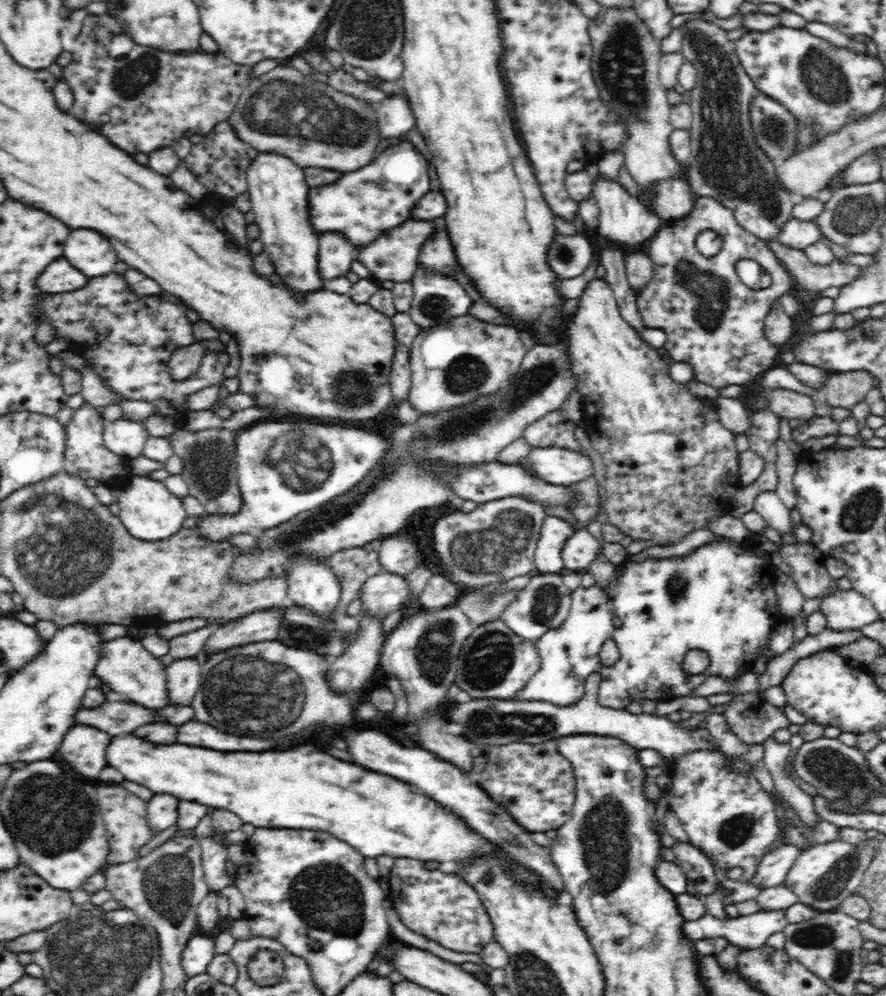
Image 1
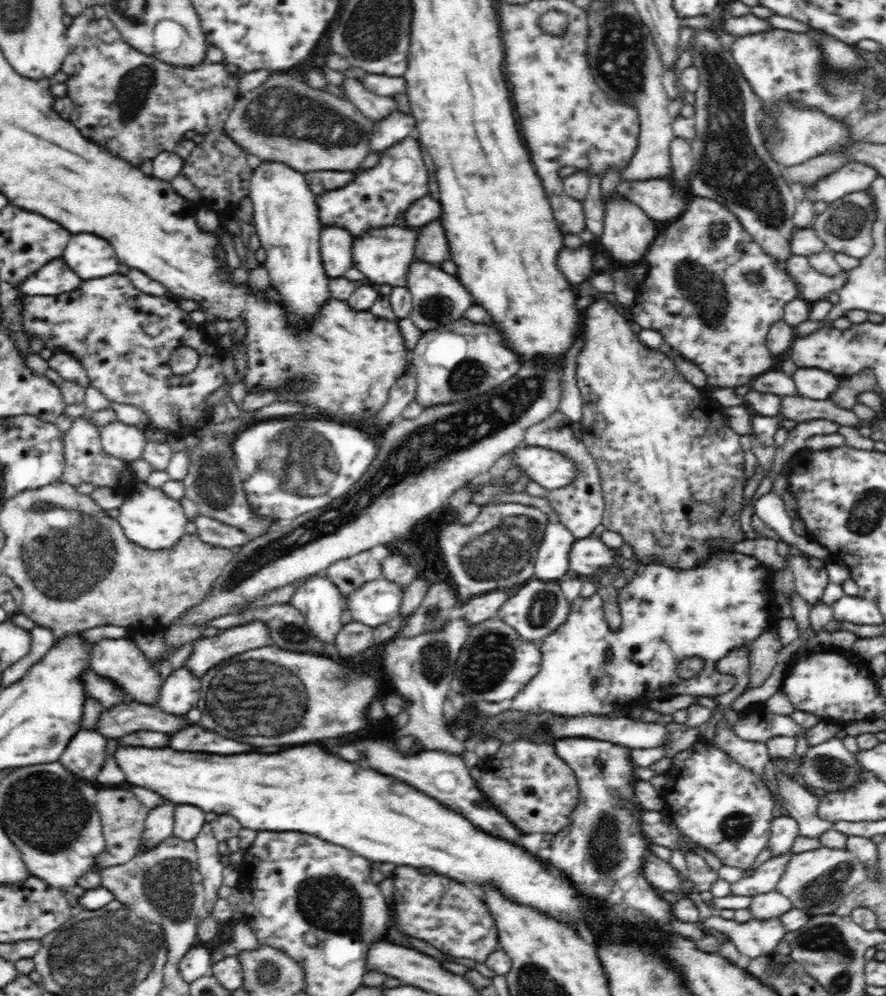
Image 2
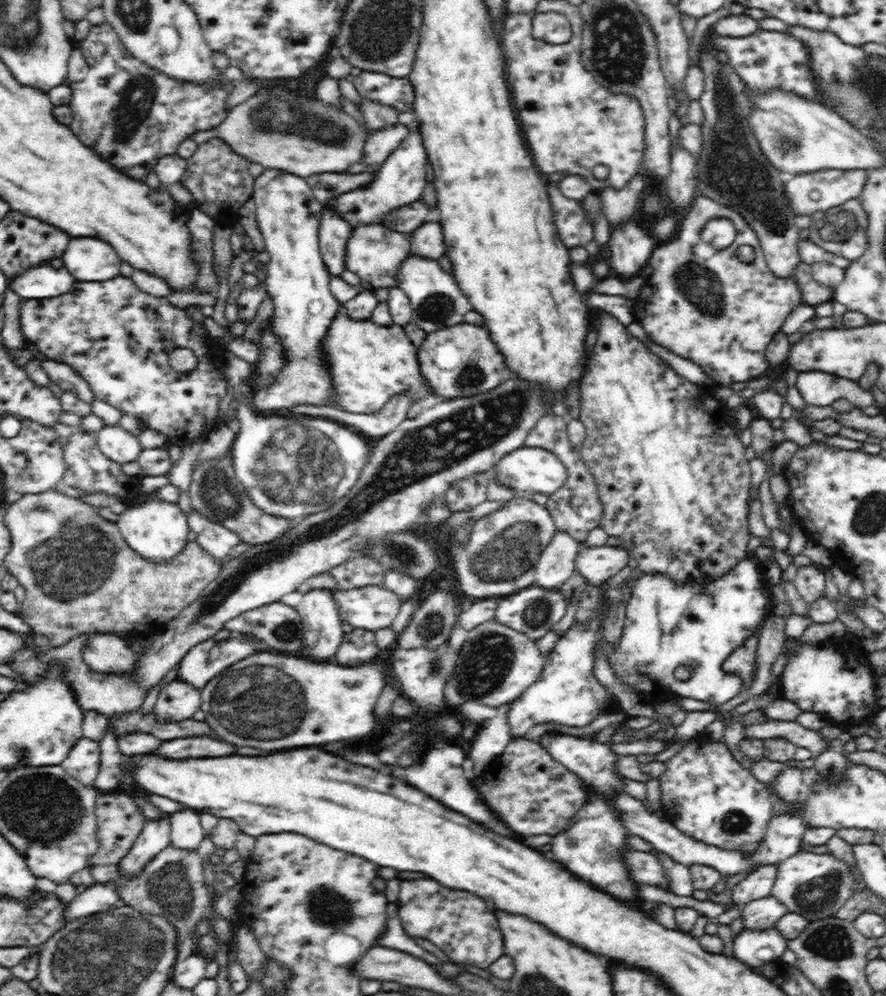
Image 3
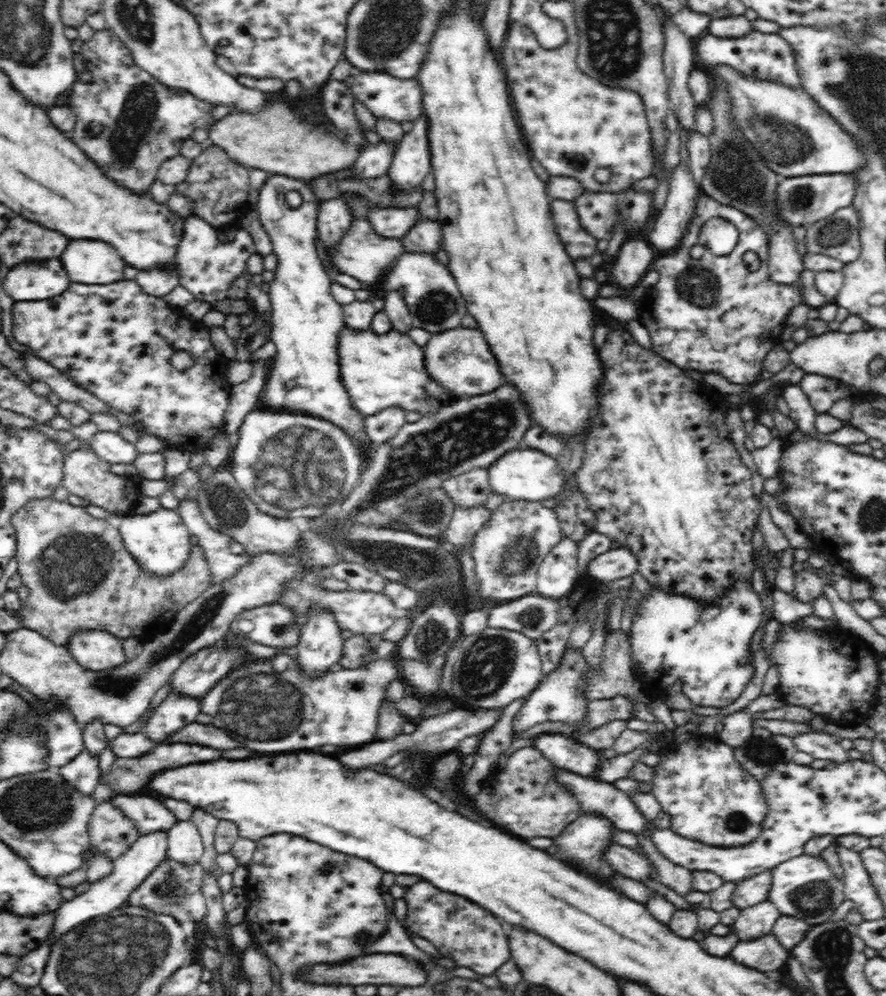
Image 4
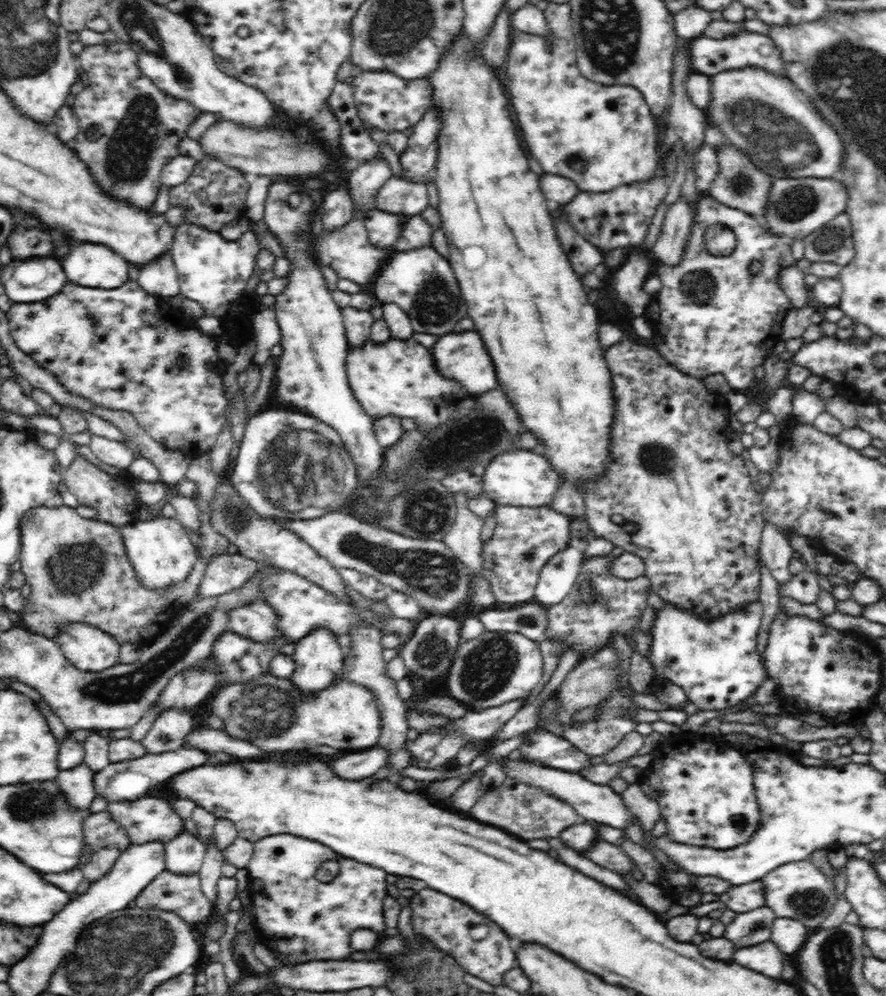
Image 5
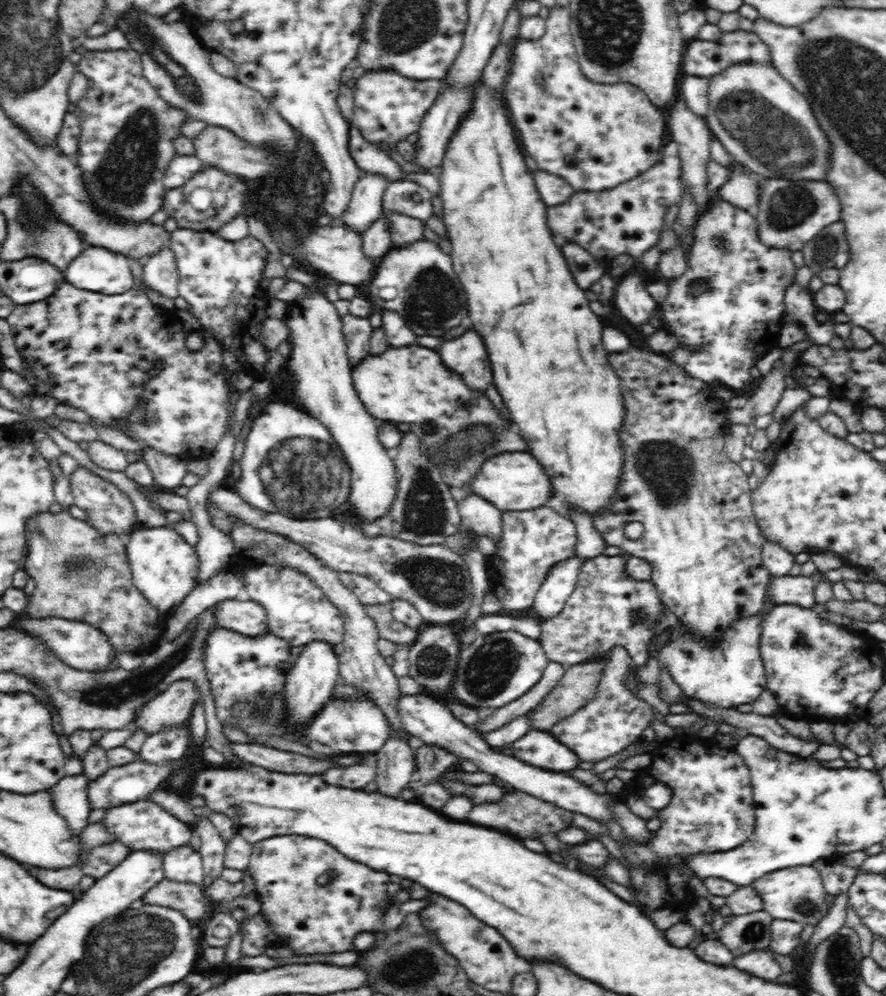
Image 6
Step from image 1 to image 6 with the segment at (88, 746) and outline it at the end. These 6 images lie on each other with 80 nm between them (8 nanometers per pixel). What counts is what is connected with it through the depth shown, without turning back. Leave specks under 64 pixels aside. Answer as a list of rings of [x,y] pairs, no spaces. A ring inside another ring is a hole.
[[[82,774],[66,775],[51,791],[51,800],[57,813],[67,820],[73,834],[80,835],[87,824],[91,810],[88,798],[89,778]]]

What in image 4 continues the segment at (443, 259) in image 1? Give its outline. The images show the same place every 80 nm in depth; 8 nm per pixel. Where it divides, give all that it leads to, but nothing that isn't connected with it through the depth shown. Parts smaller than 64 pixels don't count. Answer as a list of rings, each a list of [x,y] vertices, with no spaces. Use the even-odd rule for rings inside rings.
[[[420,219],[401,238],[405,252],[432,252],[436,254],[443,242],[441,225],[435,220]]]

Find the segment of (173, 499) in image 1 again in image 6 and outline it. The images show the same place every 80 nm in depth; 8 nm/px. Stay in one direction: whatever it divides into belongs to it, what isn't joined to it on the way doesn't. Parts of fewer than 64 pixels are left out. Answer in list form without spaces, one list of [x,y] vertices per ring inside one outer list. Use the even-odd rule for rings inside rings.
[[[170,525],[150,529],[138,527],[130,534],[126,552],[133,585],[160,612],[175,611],[198,584],[199,562],[195,547],[188,544]]]

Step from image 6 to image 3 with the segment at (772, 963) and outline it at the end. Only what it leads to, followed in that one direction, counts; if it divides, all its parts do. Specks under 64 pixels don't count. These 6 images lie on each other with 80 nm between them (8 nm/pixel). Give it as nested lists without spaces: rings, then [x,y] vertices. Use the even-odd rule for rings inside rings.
[[[775,926],[767,930],[744,930],[734,940],[734,958],[758,968],[781,958],[787,949],[787,941]]]

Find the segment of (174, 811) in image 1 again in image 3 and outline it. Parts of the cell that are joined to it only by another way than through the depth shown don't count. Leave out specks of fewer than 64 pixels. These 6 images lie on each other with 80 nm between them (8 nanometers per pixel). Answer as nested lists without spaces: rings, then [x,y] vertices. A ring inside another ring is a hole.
[[[166,814],[158,820],[145,823],[132,848],[118,861],[118,869],[122,871],[124,877],[139,874],[146,867],[146,862],[150,862],[158,852],[162,852],[171,844],[169,818],[170,814]]]

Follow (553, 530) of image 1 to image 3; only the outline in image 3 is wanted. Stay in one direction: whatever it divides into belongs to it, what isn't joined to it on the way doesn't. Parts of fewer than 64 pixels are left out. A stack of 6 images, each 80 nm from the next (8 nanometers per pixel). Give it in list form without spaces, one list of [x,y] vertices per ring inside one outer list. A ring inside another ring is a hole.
[[[558,531],[544,548],[535,568],[535,584],[544,590],[561,590],[576,570],[580,542],[566,532]]]

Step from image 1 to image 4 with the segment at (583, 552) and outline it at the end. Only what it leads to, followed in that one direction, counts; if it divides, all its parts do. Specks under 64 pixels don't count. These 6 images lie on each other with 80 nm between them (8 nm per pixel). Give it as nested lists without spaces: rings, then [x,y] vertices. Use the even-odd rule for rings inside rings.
[[[625,547],[610,549],[598,555],[588,563],[587,574],[596,577],[603,583],[610,582],[616,578],[626,578],[638,571],[638,559],[632,551]]]

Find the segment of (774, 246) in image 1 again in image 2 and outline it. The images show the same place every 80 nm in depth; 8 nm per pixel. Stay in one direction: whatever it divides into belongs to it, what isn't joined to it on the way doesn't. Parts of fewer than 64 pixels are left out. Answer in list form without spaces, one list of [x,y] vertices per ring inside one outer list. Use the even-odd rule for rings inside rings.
[[[795,253],[784,264],[786,271],[797,284],[800,298],[809,305],[827,299],[830,292],[839,291],[847,277],[847,271],[844,269],[836,276],[826,276],[812,268],[808,257]]]

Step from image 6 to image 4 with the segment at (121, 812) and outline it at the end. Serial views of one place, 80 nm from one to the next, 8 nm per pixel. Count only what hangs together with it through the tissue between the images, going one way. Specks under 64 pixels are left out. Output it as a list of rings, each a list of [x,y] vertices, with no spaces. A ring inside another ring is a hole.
[[[145,795],[113,796],[110,800],[116,808],[119,808],[134,824],[139,836],[163,830],[168,832],[176,824],[176,816],[162,801]]]

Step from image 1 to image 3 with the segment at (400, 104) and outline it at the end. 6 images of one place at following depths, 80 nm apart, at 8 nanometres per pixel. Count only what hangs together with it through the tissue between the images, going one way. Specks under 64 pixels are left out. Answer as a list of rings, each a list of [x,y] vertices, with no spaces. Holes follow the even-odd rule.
[[[399,123],[384,130],[374,130],[367,136],[367,141],[363,146],[362,164],[367,164],[373,172],[376,171],[380,164],[384,164],[390,152],[394,152],[399,143],[404,140],[409,128],[410,125],[406,127]]]

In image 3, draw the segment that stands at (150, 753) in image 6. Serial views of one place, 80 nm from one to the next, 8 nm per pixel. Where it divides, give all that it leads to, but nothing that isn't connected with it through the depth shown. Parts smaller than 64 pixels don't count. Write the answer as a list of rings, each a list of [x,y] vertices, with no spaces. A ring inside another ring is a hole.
[[[176,678],[162,685],[153,712],[158,722],[180,722],[192,718],[200,704],[201,691]]]

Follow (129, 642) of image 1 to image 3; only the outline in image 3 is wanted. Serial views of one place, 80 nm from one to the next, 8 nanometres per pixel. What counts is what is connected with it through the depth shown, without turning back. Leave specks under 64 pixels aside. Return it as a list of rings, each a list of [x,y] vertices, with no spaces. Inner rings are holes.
[[[93,633],[82,647],[83,661],[93,672],[132,674],[138,653],[126,644],[126,638],[112,633]]]

